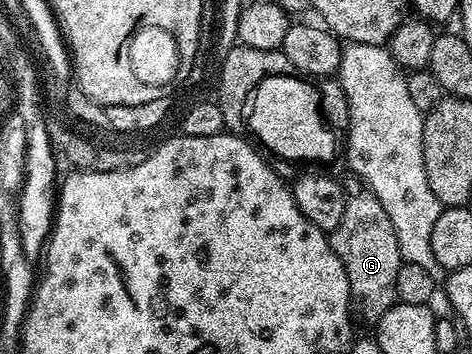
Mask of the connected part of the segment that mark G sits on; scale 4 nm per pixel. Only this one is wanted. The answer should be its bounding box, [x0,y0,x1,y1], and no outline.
[328,176,402,324]

